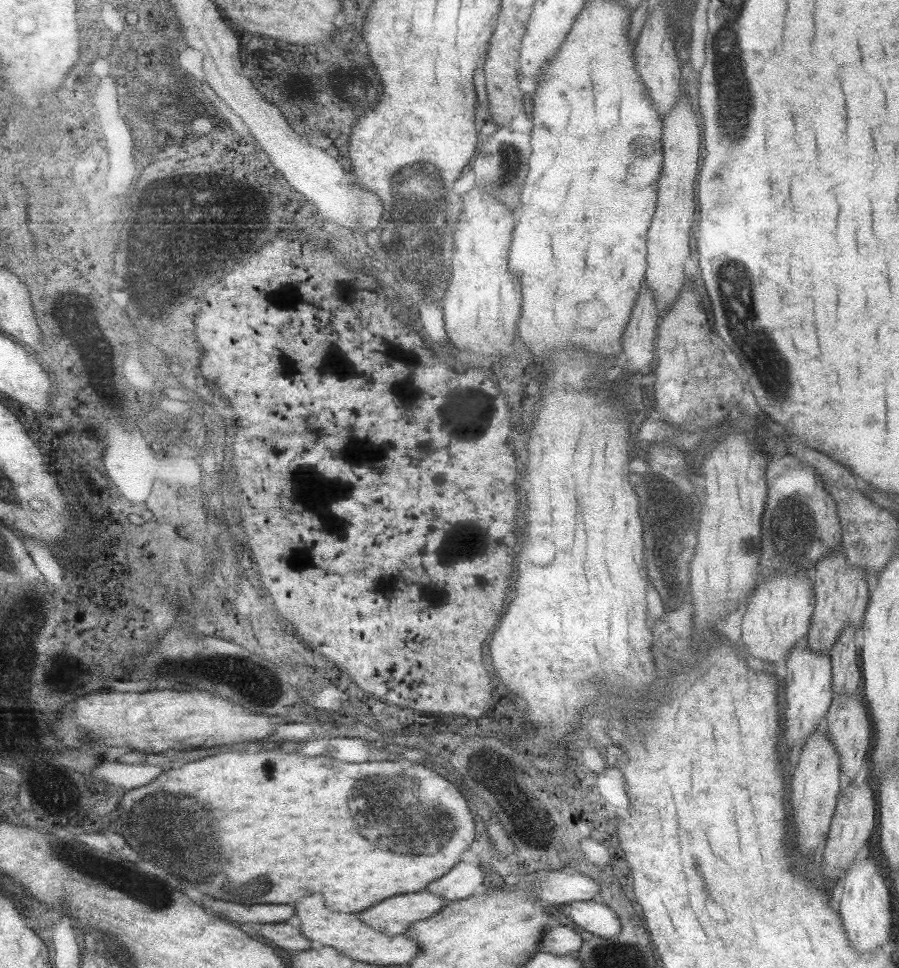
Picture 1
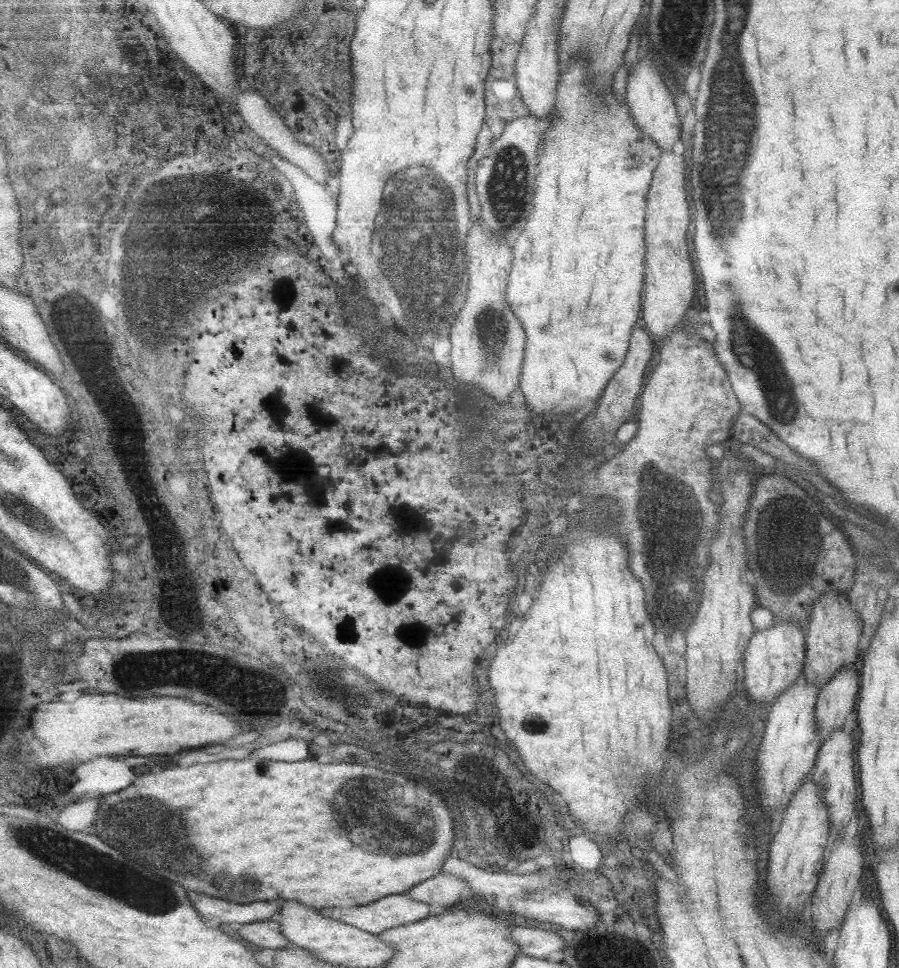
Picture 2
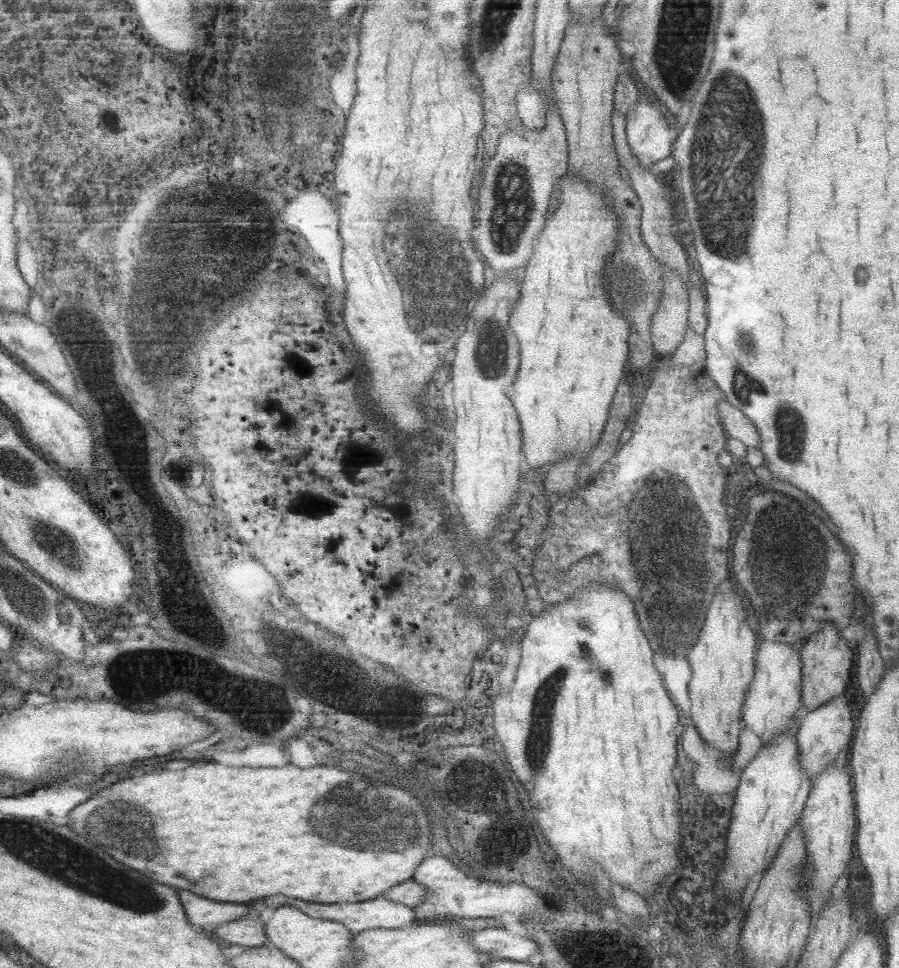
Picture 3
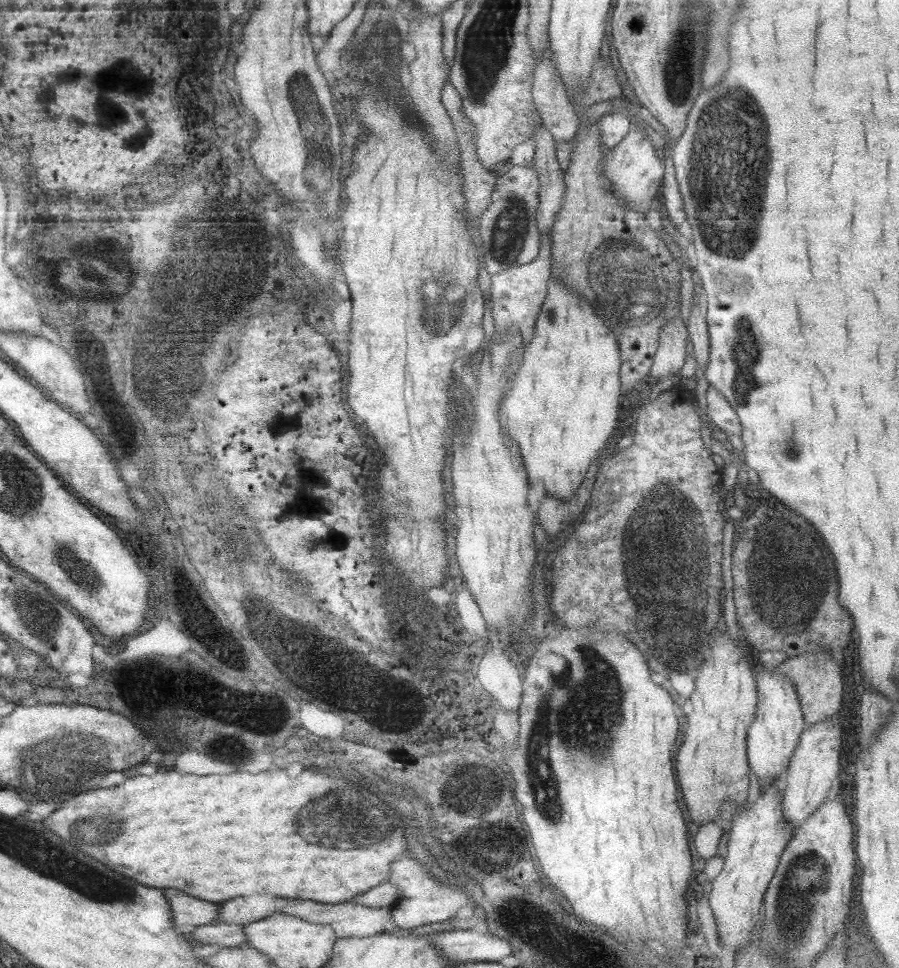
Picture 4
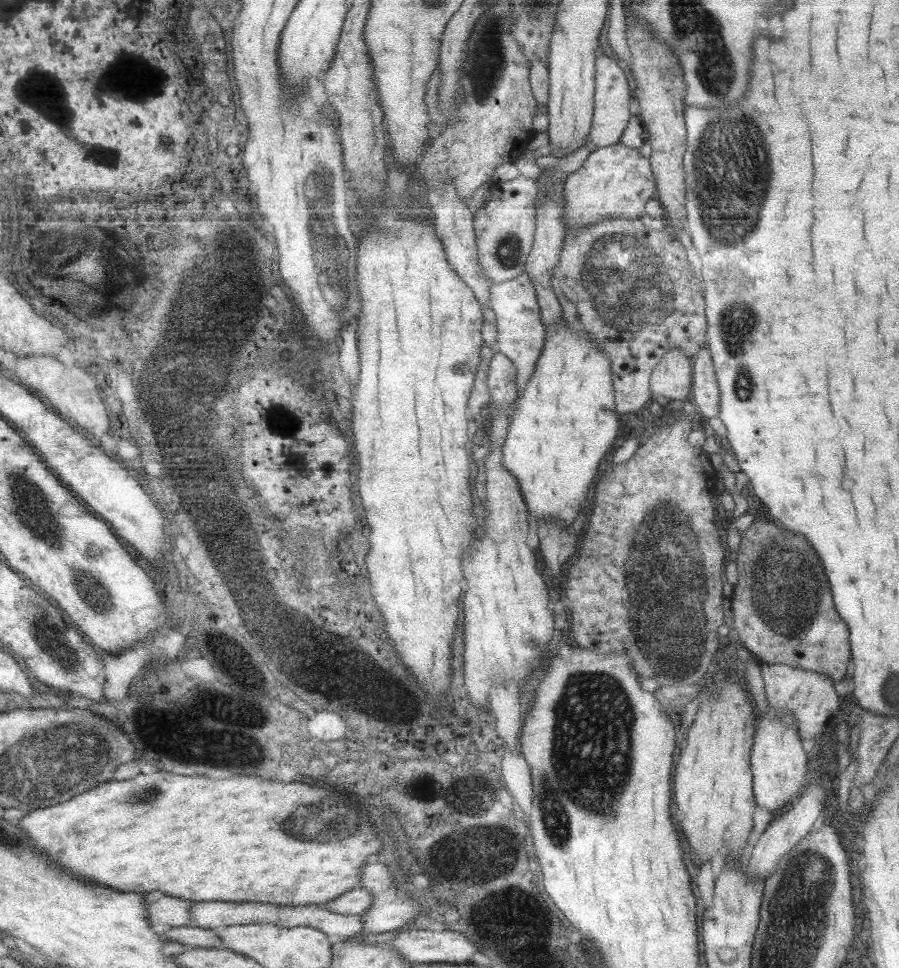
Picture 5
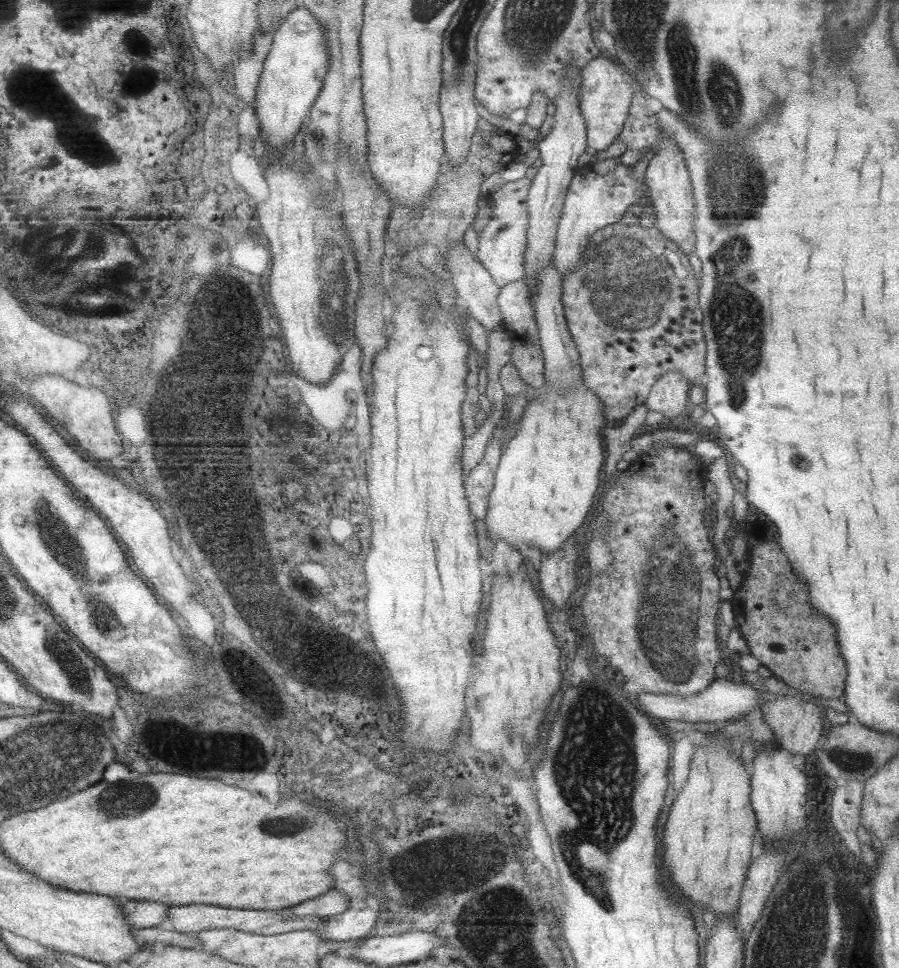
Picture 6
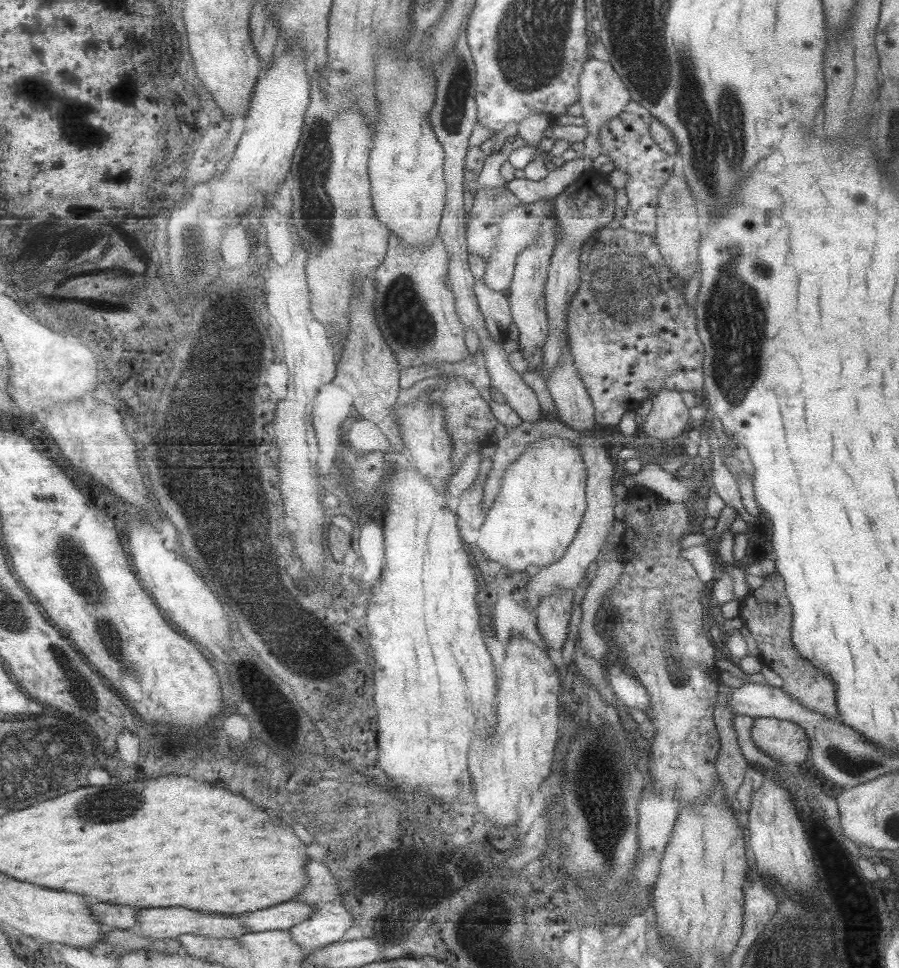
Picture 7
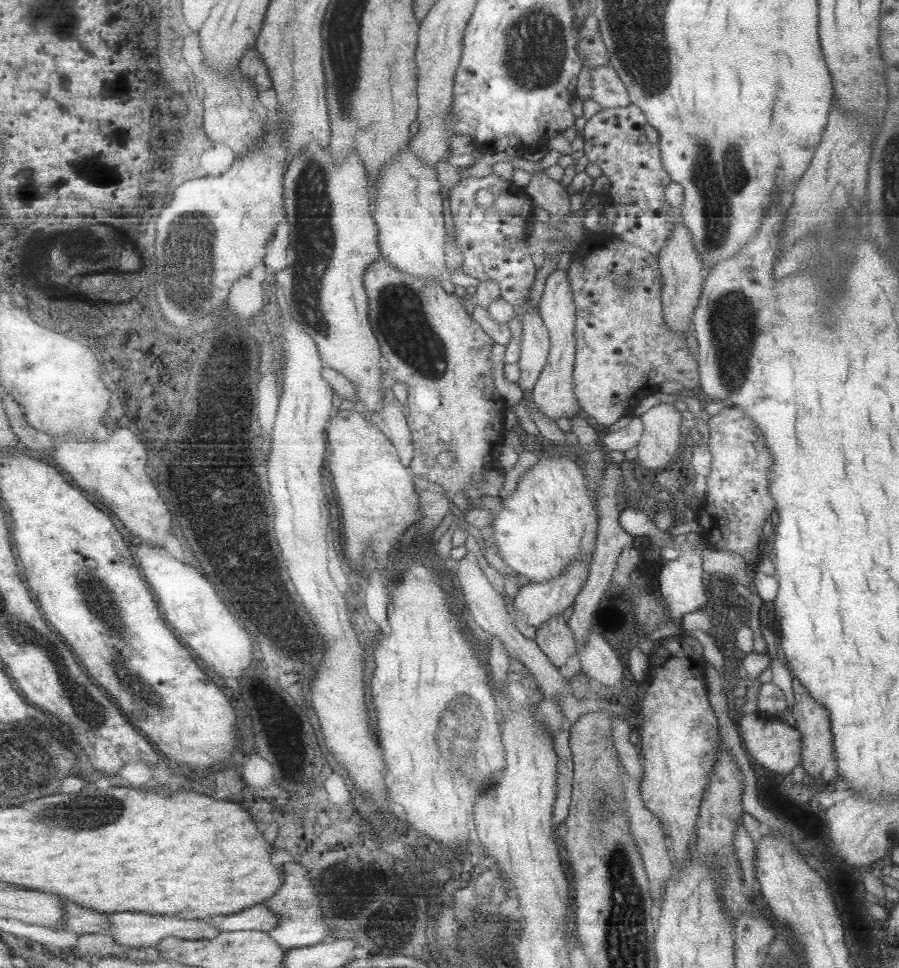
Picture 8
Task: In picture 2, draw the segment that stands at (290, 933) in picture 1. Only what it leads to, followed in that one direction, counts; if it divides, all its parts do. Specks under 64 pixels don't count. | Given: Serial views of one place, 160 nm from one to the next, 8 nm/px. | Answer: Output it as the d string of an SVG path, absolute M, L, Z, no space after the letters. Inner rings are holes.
M263 920L263 922L253 922L241 925L236 928L237 934L256 948L280 949L291 945L292 942L283 935L283 927L273 920Z

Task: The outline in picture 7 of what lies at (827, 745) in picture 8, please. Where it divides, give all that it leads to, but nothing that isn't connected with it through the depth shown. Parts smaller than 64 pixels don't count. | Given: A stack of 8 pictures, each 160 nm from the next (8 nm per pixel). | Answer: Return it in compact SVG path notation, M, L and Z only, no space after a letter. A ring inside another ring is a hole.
M774 570L761 578L763 578L763 586L747 592L740 600L738 609L743 629L749 630L756 642L756 648L762 657L761 664L771 668L782 678L781 688L803 708L827 718L836 718L838 712L835 702L835 685L830 678L799 656L791 644L792 610L790 603L786 600L781 576Z

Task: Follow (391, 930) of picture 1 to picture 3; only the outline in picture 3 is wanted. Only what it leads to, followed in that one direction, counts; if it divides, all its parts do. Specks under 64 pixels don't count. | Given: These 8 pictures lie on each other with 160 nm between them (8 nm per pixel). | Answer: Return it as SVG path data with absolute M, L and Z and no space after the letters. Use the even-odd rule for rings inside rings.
M277 894L277 896L271 896L271 898L261 898L261 900L251 902L251 904L249 904L251 914L249 914L249 916L258 918L265 910L269 910L269 908L275 910L275 908L287 904L289 904L289 906L295 906L295 908L302 910L305 914L311 915L313 918L341 922L355 936L371 929L403 929L418 923L418 921L415 920L415 910L413 907L407 906L401 902L393 902L385 896L363 902L323 904L303 902L303 900L295 900L295 898L287 898L287 896L279 896L279 894Z

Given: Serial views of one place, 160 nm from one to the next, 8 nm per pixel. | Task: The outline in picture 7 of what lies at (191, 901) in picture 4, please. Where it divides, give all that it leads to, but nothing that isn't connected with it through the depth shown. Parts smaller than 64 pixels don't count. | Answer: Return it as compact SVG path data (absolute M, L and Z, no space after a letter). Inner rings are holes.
M91 901L90 909L103 927L113 930L134 930L138 928L137 913L139 908L121 906L120 904L107 904L107 902Z

